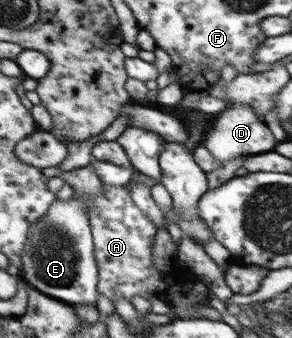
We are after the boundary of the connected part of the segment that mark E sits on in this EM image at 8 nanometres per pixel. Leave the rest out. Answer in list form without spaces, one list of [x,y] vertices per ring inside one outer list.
[[[89,165],[71,171],[61,171],[58,167],[49,166],[42,168],[41,173],[47,178],[62,178],[72,187],[74,193],[68,200],[54,200],[45,216],[29,227],[21,255],[20,274],[33,288],[55,300],[73,307],[78,304],[96,304],[99,267],[95,260],[94,240],[86,204],[92,200],[94,194],[102,193],[104,184]]]

